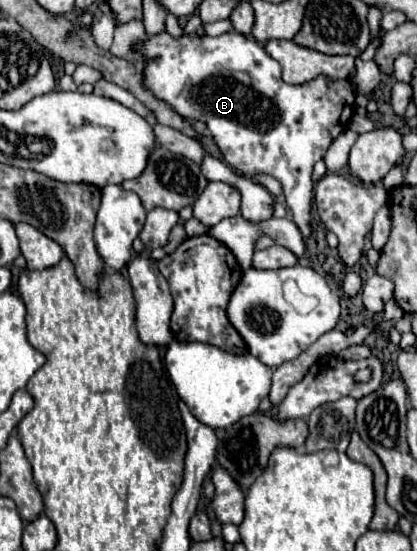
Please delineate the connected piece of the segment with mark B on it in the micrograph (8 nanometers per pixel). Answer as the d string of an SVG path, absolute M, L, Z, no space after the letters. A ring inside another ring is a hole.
M167 32L163 34L157 34L157 36L147 36L147 42L143 44L141 52L149 58L145 68L143 68L143 74L145 74L145 86L161 100L169 102L181 116L189 118L189 120L203 120L205 124L209 124L209 130L213 134L213 140L215 144L219 146L221 154L225 156L225 162L239 170L243 176L249 176L253 178L255 174L269 174L269 176L275 176L281 186L283 186L283 194L285 194L285 200L287 200L287 206L291 210L291 216L293 216L293 222L297 224L297 228L301 230L303 238L309 238L311 236L311 200L313 200L313 182L311 182L311 172L313 172L313 164L317 160L323 160L325 154L327 154L327 148L333 144L333 140L347 128L351 116L353 116L353 110L355 110L355 88L351 84L351 80L331 80L329 76L317 76L315 80L311 82L305 82L305 84L285 84L281 80L281 66L277 60L273 60L265 48L261 44L257 44L255 40L249 40L247 36L239 34L239 32L227 32L227 34L221 34L221 36L183 36L183 38L171 38ZM233 64L245 64L247 70L235 70Z

